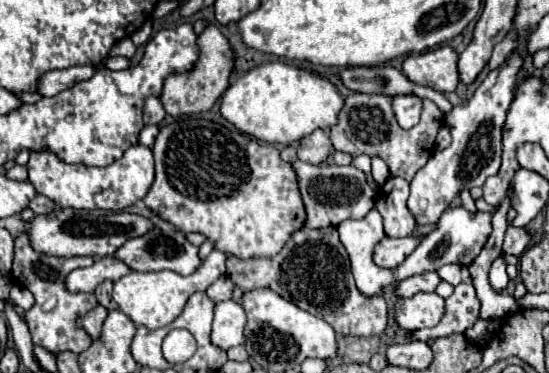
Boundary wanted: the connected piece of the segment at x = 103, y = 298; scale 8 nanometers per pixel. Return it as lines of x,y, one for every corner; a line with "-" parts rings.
106,280
102,282
98,288
96,288
96,298
98,298
98,304
102,304
106,310
114,310
118,308
118,304
112,300
112,282

